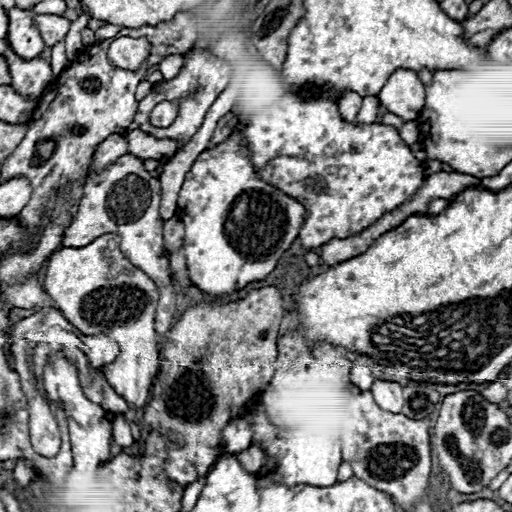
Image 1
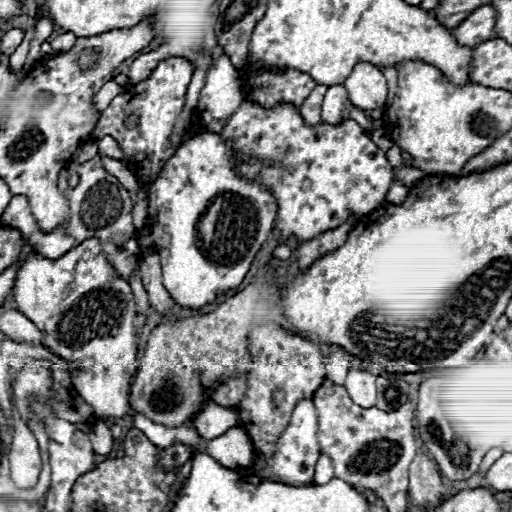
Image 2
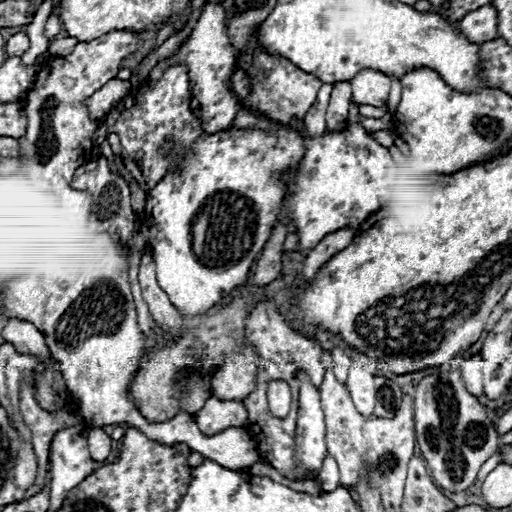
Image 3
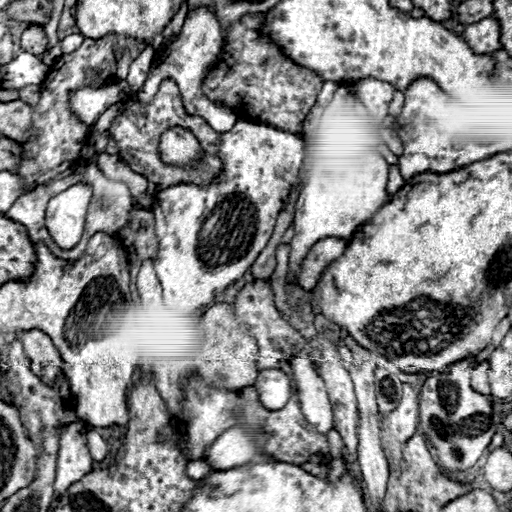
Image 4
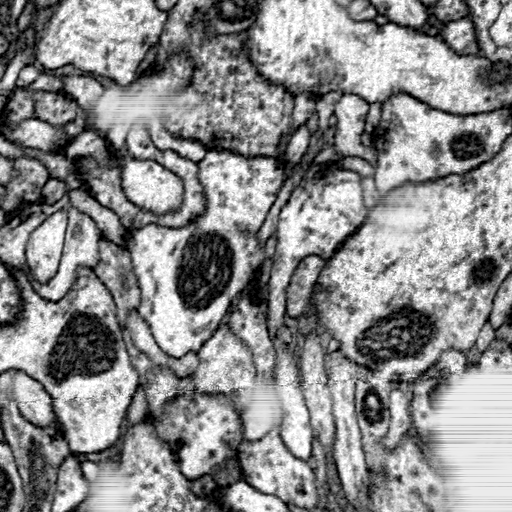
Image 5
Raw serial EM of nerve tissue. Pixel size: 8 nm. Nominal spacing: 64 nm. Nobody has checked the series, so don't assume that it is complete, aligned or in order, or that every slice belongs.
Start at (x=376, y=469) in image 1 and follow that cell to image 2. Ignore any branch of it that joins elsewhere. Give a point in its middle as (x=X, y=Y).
(x=372, y=449)

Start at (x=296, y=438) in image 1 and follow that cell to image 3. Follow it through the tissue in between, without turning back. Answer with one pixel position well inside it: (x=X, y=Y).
(x=311, y=448)

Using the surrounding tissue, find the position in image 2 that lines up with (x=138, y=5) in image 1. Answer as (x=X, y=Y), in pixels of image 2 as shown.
(x=100, y=10)

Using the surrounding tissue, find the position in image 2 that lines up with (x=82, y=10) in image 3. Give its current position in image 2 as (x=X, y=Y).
(x=78, y=6)

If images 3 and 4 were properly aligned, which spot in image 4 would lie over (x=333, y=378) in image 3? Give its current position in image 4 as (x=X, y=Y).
(x=336, y=370)

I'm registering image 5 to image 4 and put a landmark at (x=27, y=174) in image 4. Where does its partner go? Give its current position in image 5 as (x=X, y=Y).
(x=0, y=209)

